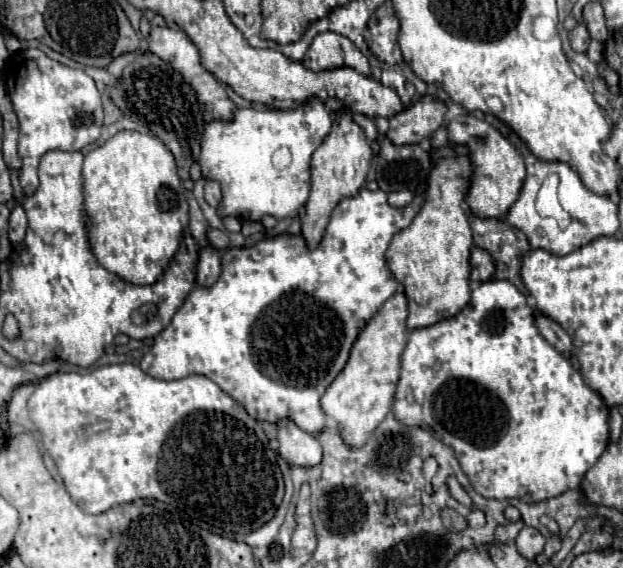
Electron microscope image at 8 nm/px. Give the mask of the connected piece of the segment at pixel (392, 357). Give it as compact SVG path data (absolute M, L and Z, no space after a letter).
M397 291L391 299L383 303L383 307L359 333L357 341L351 347L345 369L327 387L321 399L325 415L339 423L343 439L353 447L363 445L375 431L375 427L391 411L395 387L399 381L399 359L407 343L407 325L405 325L407 315L409 315L407 295L403 291Z

